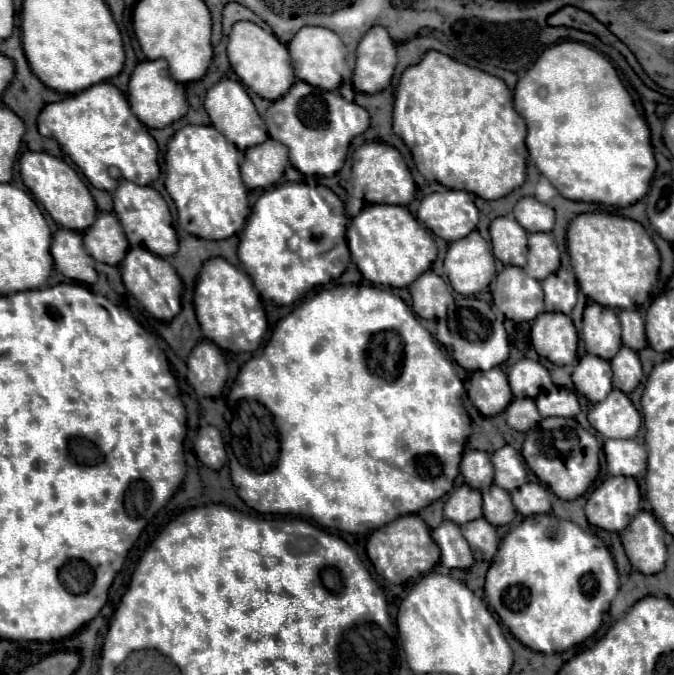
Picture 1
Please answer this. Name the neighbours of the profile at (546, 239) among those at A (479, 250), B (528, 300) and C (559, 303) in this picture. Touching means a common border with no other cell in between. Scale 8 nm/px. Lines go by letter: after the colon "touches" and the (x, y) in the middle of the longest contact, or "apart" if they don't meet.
A: apart
B: touches (531, 276)
C: touches (551, 273)

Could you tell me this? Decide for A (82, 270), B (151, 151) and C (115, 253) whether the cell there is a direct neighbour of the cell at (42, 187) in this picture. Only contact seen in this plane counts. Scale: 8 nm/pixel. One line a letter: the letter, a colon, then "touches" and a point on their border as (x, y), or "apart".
A: touches (69, 228)
B: touches (77, 170)
C: touches (92, 222)

